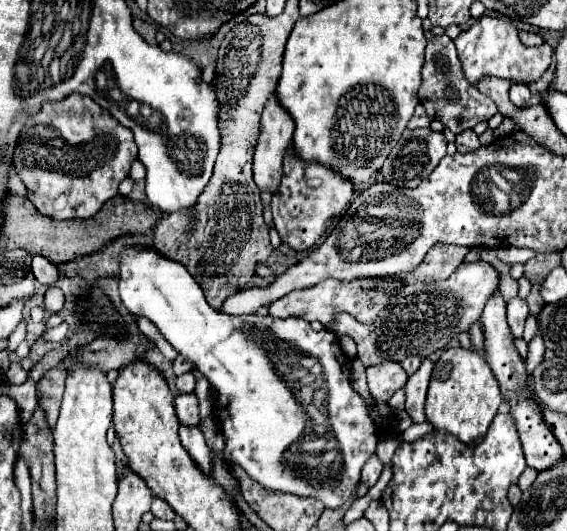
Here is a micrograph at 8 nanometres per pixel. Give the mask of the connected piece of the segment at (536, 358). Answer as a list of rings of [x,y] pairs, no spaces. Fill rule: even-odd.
[[[537,333],[533,337],[533,341],[529,343],[529,355],[527,355],[527,373],[531,373],[531,369],[535,369],[535,365],[539,365],[543,361],[543,351],[545,351],[545,345],[543,345],[543,339],[541,339],[541,333]]]

